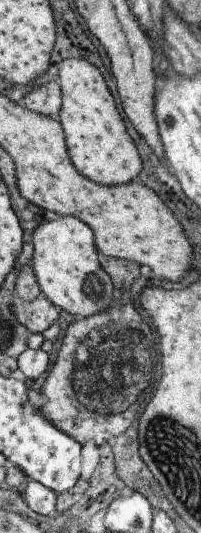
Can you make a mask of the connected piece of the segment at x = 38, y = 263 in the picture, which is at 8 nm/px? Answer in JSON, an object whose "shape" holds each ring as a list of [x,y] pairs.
{"shape":[[[55,216],[37,225],[32,231],[29,265],[41,293],[59,309],[81,317],[107,311],[112,298],[112,281],[100,266],[91,229],[77,217]]]}

